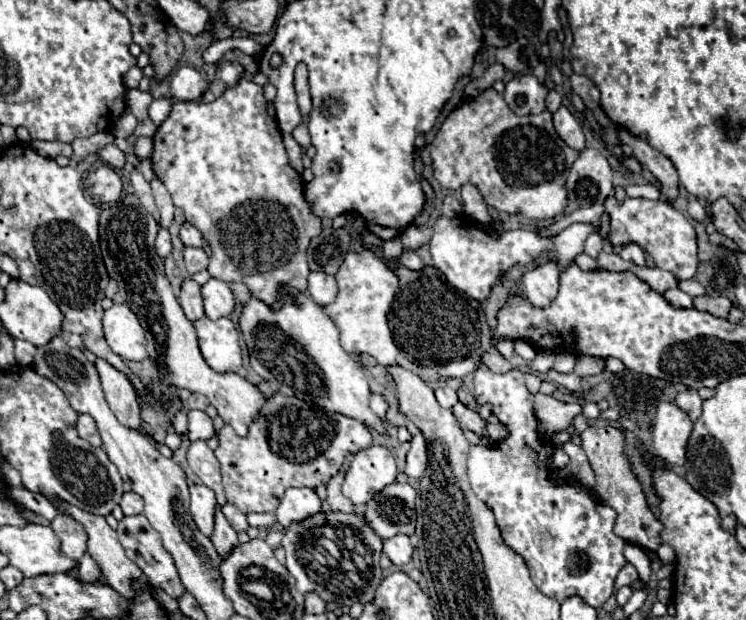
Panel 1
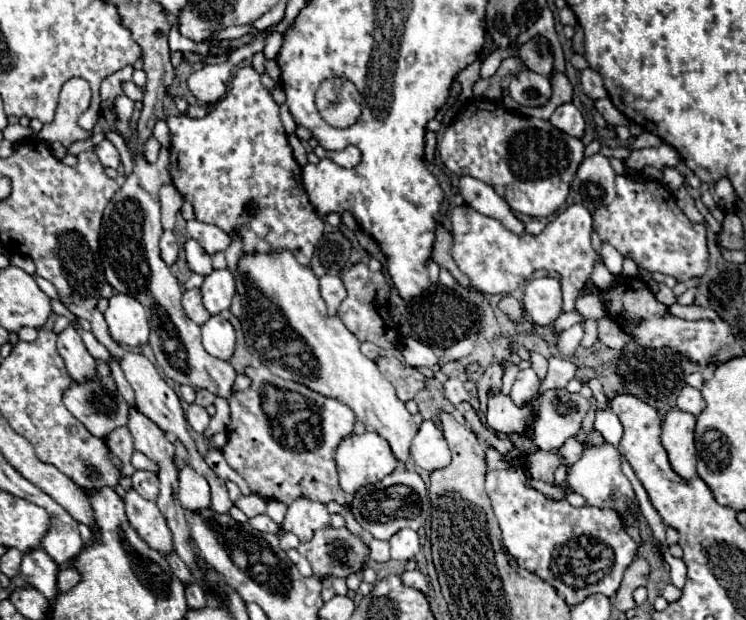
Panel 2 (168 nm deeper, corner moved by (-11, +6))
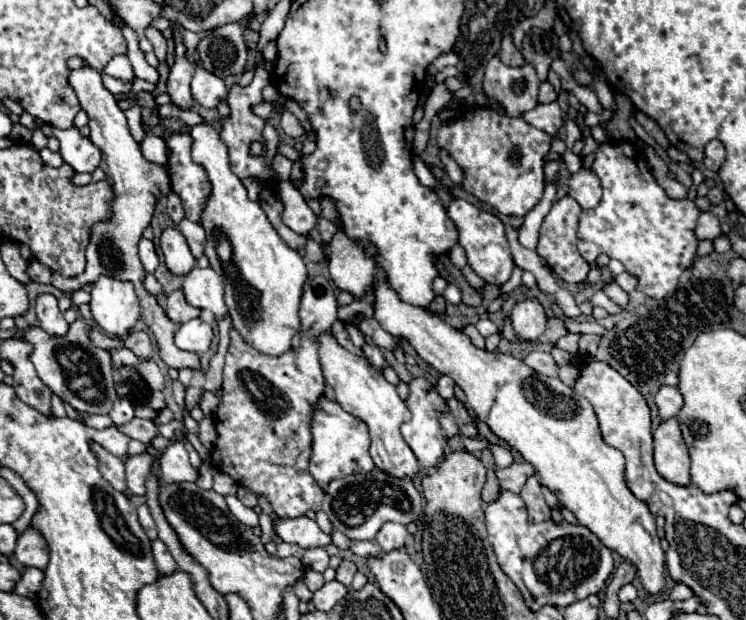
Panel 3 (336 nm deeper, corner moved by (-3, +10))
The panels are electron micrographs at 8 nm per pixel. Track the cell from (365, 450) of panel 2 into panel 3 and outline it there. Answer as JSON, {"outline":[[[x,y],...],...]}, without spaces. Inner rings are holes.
{"outline":[[[327,397],[319,399],[319,405],[315,407],[315,413],[311,417],[311,437],[313,441],[311,441],[309,473],[321,487],[339,477],[369,473],[375,467],[369,455],[367,425],[359,417],[343,411],[335,401]]]}

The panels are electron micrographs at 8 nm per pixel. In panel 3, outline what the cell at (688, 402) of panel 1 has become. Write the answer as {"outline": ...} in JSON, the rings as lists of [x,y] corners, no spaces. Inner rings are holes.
{"outline":[[[663,385],[663,387],[659,389],[659,393],[657,393],[655,399],[657,399],[655,405],[659,407],[659,417],[661,417],[661,421],[675,417],[675,415],[679,413],[679,409],[683,407],[683,397],[681,397],[681,393],[679,393],[677,387],[667,387],[667,385]]]}

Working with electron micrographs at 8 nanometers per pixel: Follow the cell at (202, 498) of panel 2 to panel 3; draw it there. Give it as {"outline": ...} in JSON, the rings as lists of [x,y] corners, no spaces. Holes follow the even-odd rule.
{"outline":[[[177,439],[173,445],[169,445],[159,459],[161,477],[165,483],[183,483],[183,481],[195,481],[197,471],[193,469],[187,449],[181,439]]]}

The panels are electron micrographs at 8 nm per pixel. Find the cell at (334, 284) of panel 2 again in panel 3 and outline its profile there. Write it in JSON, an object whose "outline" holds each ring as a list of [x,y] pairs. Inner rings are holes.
{"outline":[[[313,277],[299,307],[301,329],[291,349],[279,357],[267,357],[251,349],[235,327],[229,331],[229,349],[223,367],[223,397],[215,413],[217,441],[211,449],[215,469],[227,473],[235,483],[249,487],[273,505],[283,519],[299,517],[305,511],[319,511],[323,489],[307,471],[311,457],[309,423],[313,409],[323,395],[323,373],[319,365],[319,333],[327,333],[337,319],[333,285],[325,277]]]}

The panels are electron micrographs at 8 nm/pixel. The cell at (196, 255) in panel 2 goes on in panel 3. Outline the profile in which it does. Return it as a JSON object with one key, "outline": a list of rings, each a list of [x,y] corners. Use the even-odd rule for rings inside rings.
{"outline":[[[167,227],[161,233],[161,253],[163,253],[163,263],[173,275],[187,275],[195,259],[191,251],[187,249],[187,241],[183,233],[179,233],[177,227]]]}

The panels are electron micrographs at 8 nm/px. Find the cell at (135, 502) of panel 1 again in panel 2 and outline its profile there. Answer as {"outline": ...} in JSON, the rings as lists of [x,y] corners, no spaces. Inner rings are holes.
{"outline":[[[137,471],[131,481],[133,481],[133,489],[141,497],[145,497],[147,501],[155,501],[155,497],[159,495],[159,479],[157,479],[157,475],[153,475],[149,471]]]}

